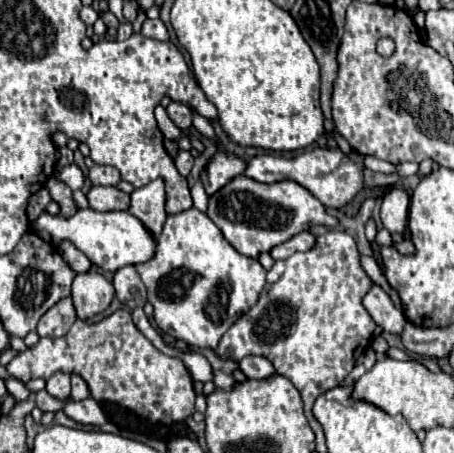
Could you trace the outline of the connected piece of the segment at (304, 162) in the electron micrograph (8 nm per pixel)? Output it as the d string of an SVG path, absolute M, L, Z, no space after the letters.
M316 147L292 159L286 159L280 155L258 155L248 161L244 175L260 183L276 183L276 181L292 179L292 181L298 181L302 187L306 187L312 195L316 195L326 207L344 207L362 189L362 167L364 167L362 159L364 157L360 153L352 153L350 157L350 155L344 155L340 149Z

